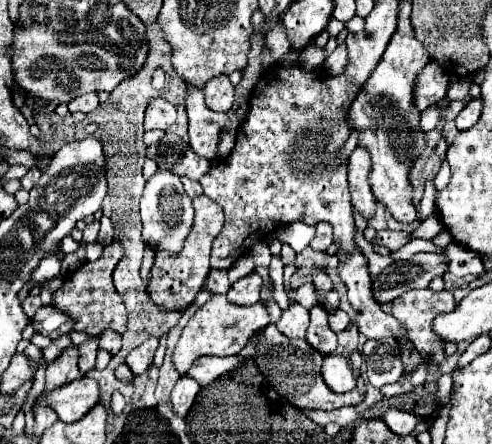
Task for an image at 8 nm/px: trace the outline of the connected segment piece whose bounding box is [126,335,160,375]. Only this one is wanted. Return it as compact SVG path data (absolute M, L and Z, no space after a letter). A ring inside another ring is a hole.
M148 337L140 347L132 349L126 357L126 365L134 371L134 375L140 375L144 373L150 365L152 365L152 357L154 357L154 351L158 349L158 337Z

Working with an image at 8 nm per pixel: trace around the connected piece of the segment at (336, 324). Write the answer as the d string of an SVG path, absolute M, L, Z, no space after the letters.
M336 309L336 313L332 315L332 319L330 319L330 327L332 327L332 331L344 331L346 327L350 325L350 315L346 313L346 311L342 311L342 309Z

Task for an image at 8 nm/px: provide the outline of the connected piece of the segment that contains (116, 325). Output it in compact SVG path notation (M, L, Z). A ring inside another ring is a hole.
M118 241L110 243L108 247L104 247L100 259L92 263L84 263L80 269L66 275L64 285L54 293L52 297L54 307L64 309L70 317L78 321L76 331L84 331L94 337L98 337L104 329L114 329L118 333L126 331L126 307L122 303L122 297L116 293L112 285L112 271L116 263L122 259L122 255L124 253L122 253L120 243Z

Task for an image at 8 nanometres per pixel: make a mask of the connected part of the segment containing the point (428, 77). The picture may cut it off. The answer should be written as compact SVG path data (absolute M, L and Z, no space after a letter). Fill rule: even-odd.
M434 61L428 63L420 73L414 87L414 97L420 112L428 105L434 105L445 97L448 89L448 74L442 71Z

